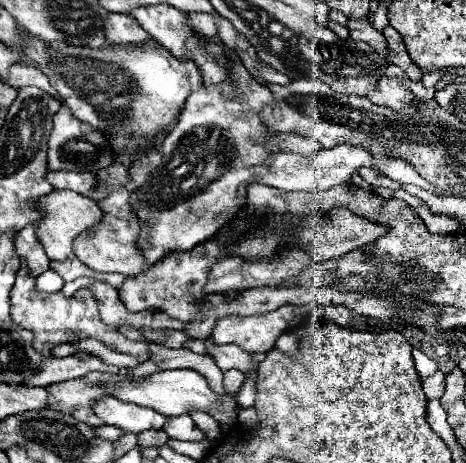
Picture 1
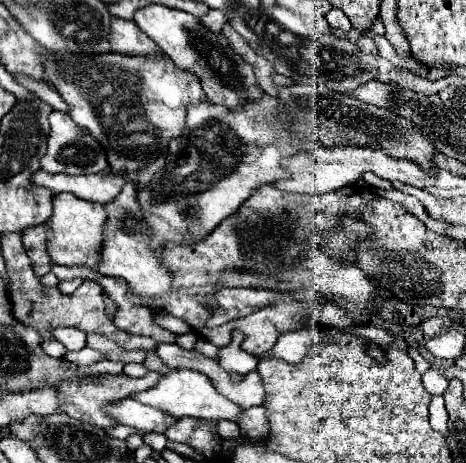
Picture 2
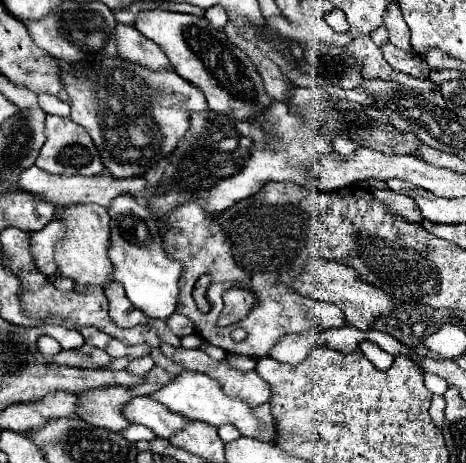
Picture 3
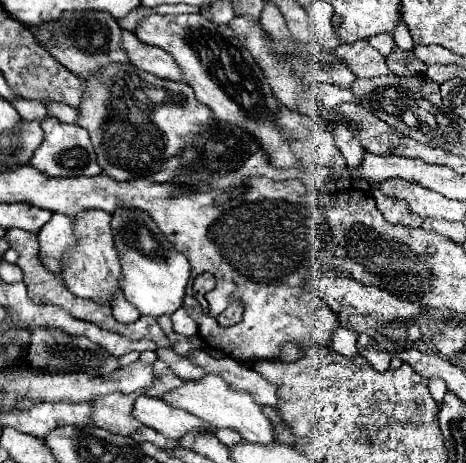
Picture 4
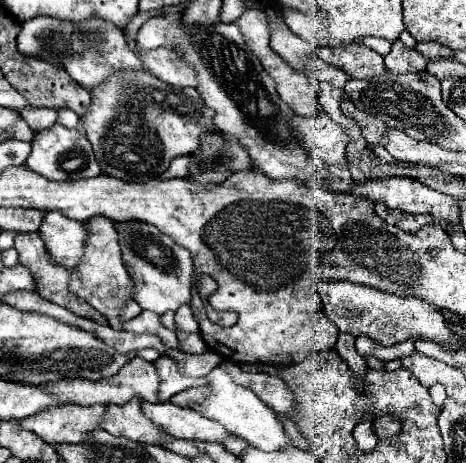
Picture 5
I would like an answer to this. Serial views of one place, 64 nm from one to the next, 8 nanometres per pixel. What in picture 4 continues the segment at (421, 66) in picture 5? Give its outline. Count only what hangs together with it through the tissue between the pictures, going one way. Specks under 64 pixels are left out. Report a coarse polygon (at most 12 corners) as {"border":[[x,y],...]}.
{"border":[[396,50],[386,58],[388,68],[406,76],[408,50]]}

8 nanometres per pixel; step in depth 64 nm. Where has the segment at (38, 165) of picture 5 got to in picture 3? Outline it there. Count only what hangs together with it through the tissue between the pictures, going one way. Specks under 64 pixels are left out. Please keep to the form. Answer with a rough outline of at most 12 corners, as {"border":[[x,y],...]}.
{"border":[[46,116],[36,158],[48,174],[90,176],[104,170],[84,128]]}

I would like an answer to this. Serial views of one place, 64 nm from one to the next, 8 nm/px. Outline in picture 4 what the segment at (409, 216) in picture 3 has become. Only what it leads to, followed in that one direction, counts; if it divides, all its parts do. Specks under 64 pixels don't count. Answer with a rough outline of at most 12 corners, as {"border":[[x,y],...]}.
{"border":[[374,192],[376,208],[390,224],[408,228],[422,226],[402,200],[390,200]]}

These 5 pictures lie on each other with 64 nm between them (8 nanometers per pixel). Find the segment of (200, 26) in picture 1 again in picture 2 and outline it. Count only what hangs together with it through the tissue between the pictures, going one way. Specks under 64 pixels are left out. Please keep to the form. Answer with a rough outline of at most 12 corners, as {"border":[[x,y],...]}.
{"border":[[208,10],[200,18],[206,28],[212,32],[220,32],[226,24],[224,12]]}

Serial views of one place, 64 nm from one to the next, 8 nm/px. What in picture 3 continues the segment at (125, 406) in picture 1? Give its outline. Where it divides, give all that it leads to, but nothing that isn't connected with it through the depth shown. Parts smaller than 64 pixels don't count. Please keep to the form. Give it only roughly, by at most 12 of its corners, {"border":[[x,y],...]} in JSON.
{"border":[[150,396],[124,408],[128,422],[166,440],[190,424]]}

